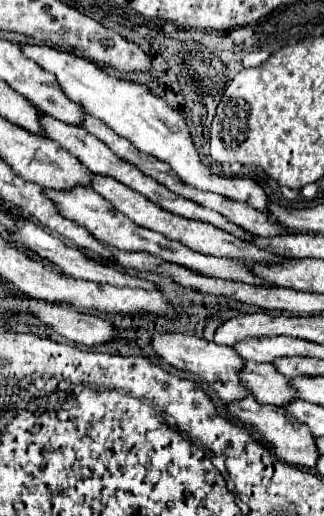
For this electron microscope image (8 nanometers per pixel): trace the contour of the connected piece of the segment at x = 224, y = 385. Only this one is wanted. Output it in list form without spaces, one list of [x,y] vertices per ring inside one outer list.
[[[171,332],[155,336],[151,344],[153,344],[153,350],[155,350],[165,362],[169,362],[171,366],[201,376],[201,378],[209,384],[209,388],[219,394],[219,398],[221,398],[223,402],[243,400],[243,398],[247,398],[247,396],[251,394],[251,392],[241,384],[241,378],[239,378],[239,372],[243,370],[245,360],[243,360],[231,346],[219,346],[219,344],[207,342],[207,340],[203,340],[203,338],[195,338],[195,336],[189,336],[189,334],[171,334]]]

